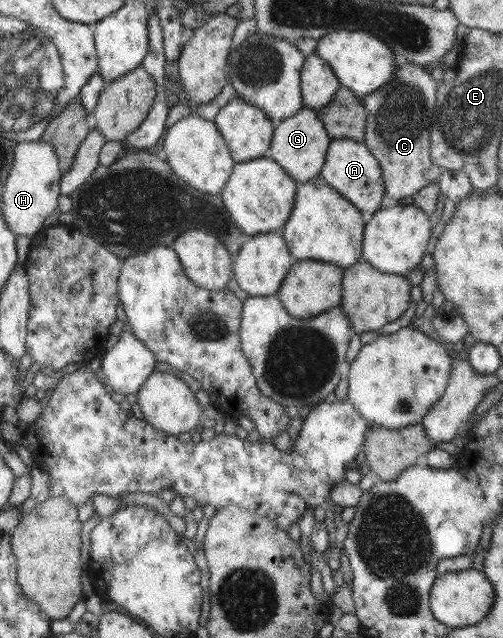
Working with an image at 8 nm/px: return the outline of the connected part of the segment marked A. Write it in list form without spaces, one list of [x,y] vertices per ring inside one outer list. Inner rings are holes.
[[[333,138],[327,149],[325,164],[320,176],[329,183],[341,196],[352,202],[367,222],[381,206],[385,195],[384,179],[378,160],[371,154],[363,141]]]

